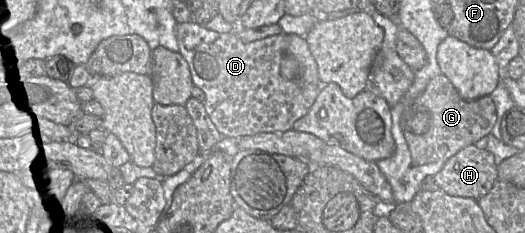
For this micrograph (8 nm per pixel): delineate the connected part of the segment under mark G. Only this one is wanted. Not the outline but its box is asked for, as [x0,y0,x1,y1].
[401,73,497,165]

